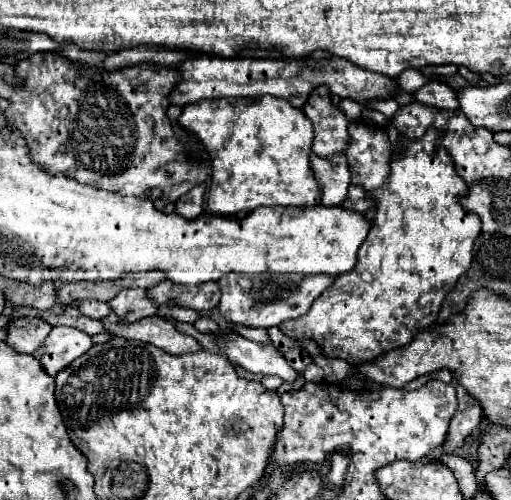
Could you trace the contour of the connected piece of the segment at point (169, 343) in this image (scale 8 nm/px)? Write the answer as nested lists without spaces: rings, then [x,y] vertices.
[[[109,314],[103,318],[103,324],[115,336],[153,344],[167,354],[193,354],[201,350],[201,344],[193,336],[177,332],[171,322],[159,316],[149,316],[131,324],[123,322],[123,318],[115,318],[115,314]]]

